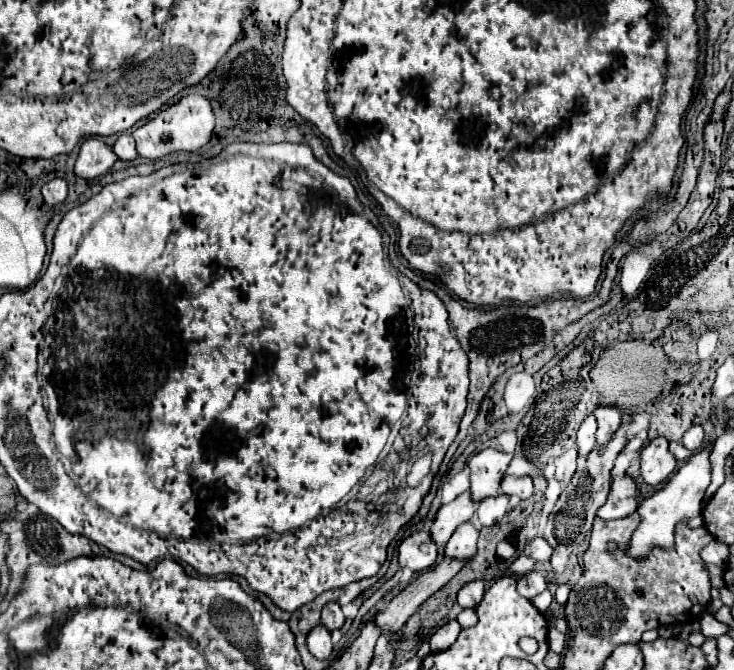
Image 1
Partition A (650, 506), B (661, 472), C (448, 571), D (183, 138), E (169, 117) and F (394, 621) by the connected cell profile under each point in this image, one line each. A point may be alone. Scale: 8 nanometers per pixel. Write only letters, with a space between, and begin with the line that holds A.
A
B
C F
D E

